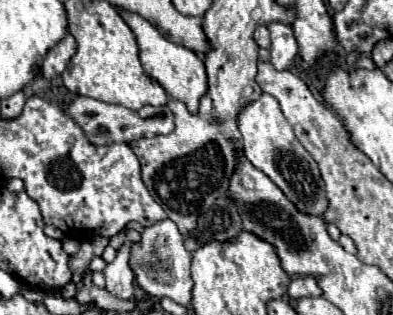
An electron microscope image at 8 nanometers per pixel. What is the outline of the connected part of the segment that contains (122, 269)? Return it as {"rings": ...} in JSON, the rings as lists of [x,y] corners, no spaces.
{"rings":[[[130,241],[118,249],[116,259],[108,263],[104,269],[106,289],[120,299],[130,299],[134,293],[134,273],[128,267],[128,259],[130,259]]]}

